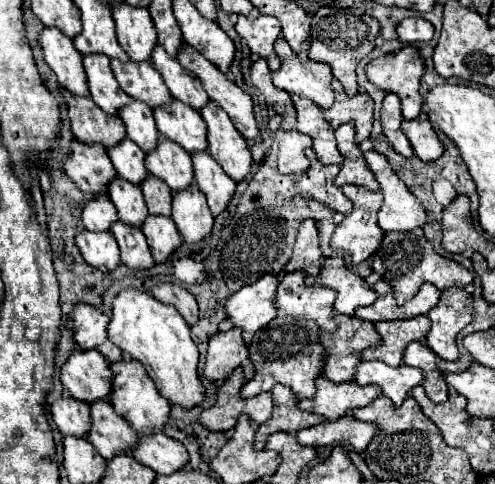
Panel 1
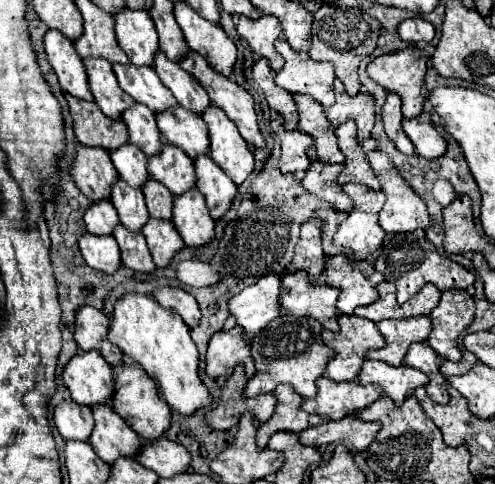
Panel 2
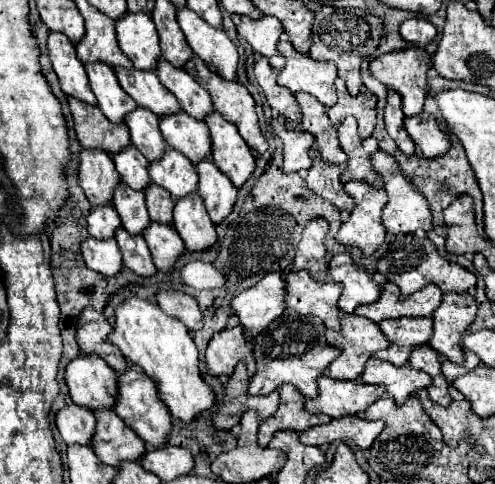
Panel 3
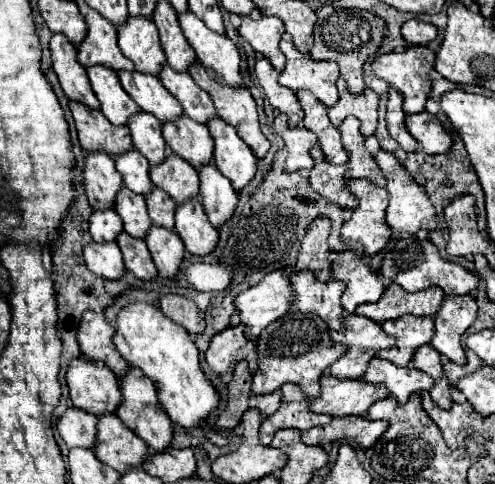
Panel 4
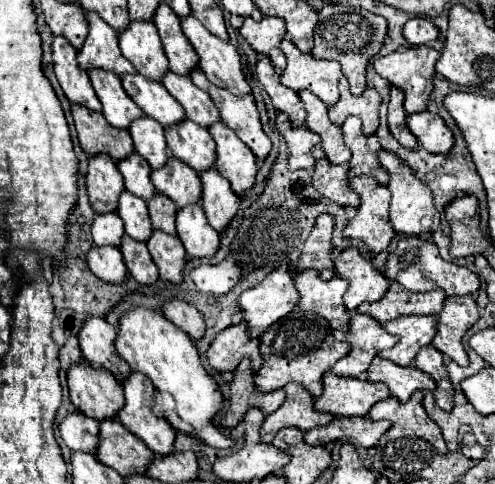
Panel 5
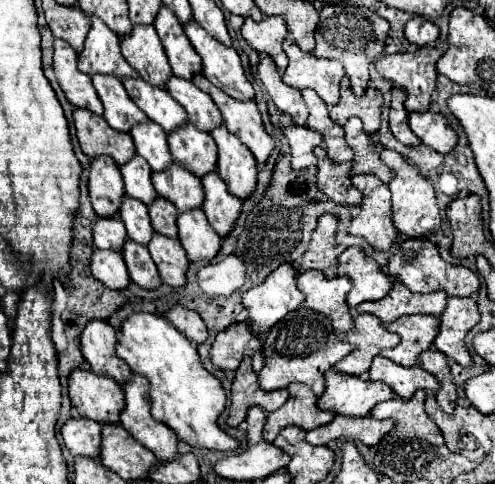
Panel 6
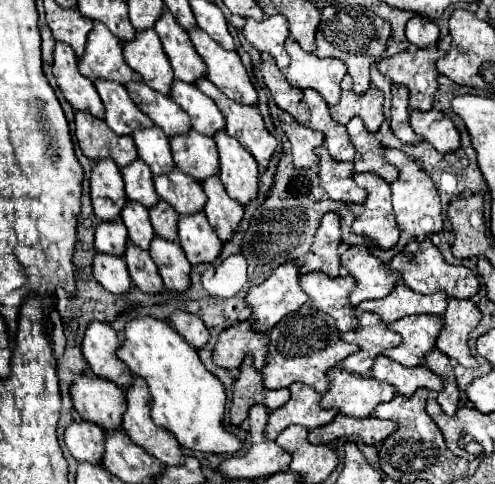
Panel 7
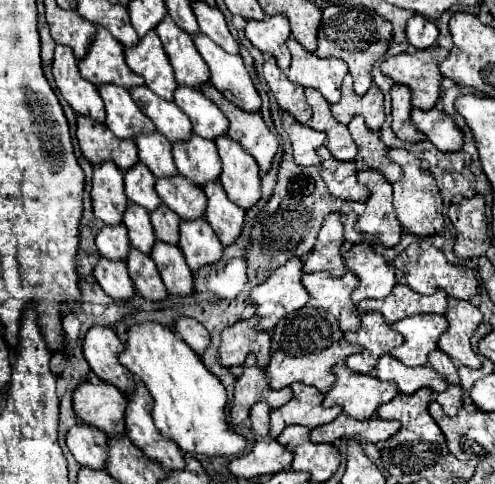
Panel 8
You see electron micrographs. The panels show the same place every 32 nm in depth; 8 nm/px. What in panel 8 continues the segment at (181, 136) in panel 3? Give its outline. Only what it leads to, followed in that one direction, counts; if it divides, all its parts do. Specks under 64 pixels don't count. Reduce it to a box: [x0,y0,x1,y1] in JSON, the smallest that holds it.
[174,134,222,188]

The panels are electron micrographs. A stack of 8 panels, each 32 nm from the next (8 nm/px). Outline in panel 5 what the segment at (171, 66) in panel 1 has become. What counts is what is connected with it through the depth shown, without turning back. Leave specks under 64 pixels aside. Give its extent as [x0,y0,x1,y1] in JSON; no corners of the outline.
[162,72,220,128]

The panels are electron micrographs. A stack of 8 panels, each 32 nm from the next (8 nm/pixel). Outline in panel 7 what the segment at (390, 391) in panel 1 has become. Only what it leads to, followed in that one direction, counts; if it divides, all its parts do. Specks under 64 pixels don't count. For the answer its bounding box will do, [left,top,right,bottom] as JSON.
[372,356,444,396]

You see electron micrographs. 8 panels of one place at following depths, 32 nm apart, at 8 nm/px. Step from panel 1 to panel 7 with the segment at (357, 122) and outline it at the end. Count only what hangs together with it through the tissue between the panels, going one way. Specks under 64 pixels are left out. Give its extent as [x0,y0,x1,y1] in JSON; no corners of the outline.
[330,76,384,132]

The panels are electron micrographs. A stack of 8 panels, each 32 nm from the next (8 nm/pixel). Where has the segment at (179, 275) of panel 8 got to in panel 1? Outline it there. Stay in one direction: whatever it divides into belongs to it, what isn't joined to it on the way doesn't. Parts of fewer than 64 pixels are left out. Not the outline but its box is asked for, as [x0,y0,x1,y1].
[142,216,182,264]

